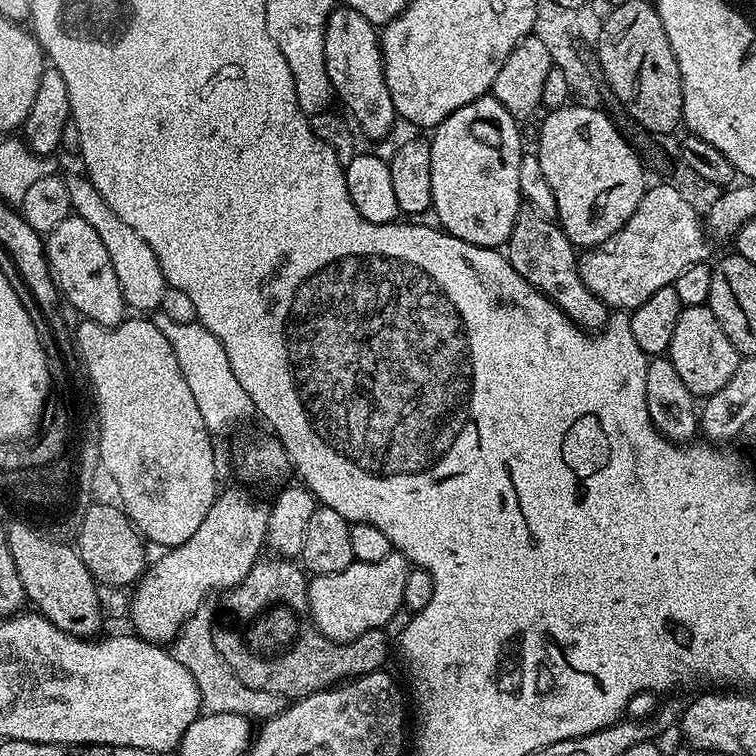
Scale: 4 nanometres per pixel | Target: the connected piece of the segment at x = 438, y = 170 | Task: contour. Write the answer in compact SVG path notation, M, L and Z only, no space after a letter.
M479 96L474 102L454 110L454 114L437 124L430 136L430 194L431 211L436 212L435 223L454 238L470 242L474 246L499 249L507 245L514 230L516 215L520 212L522 197L520 194L520 128L517 117L502 106L495 96Z

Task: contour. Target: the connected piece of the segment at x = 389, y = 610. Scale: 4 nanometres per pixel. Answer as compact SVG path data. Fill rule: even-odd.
M394 550L377 564L354 562L338 574L313 575L308 581L308 612L316 623L316 629L326 638L341 642L358 638L375 628L383 630L386 622L390 622L390 618L394 618L394 614L401 611L404 603L402 589L406 586L409 567L408 559L401 552Z

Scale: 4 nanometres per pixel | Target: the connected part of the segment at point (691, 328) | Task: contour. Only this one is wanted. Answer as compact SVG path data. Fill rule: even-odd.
M707 304L689 308L681 307L678 322L674 326L674 338L670 338L670 346L666 355L674 362L674 370L678 370L682 382L686 382L686 390L690 390L697 398L707 398L718 390L722 390L722 386L726 386L726 382L730 382L730 374L734 374L734 370L742 359L740 353L736 351L734 342L730 342L730 338L726 338L726 330L722 330L722 326L718 326L718 318L714 318L714 314L708 309Z

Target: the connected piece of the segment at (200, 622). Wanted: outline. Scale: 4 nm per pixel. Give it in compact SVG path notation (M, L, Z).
M207 610L195 612L181 626L175 640L170 644L172 657L182 662L186 670L190 670L190 678L194 678L198 686L201 709L207 714L242 714L253 722L263 722L271 716L278 715L286 707L285 697L270 690L258 690L246 686L246 682L242 682L238 674L230 670L226 658L218 654L218 646L214 646L212 641L213 623L214 616L211 611L209 613Z

